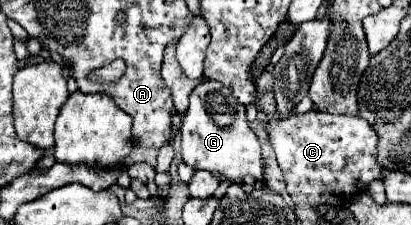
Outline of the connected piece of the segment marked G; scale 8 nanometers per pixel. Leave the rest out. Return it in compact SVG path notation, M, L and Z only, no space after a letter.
M204 79L190 93L190 107L182 117L182 157L194 169L214 169L222 179L242 179L246 173L264 177L258 137L246 123L246 107L236 103L230 87Z

